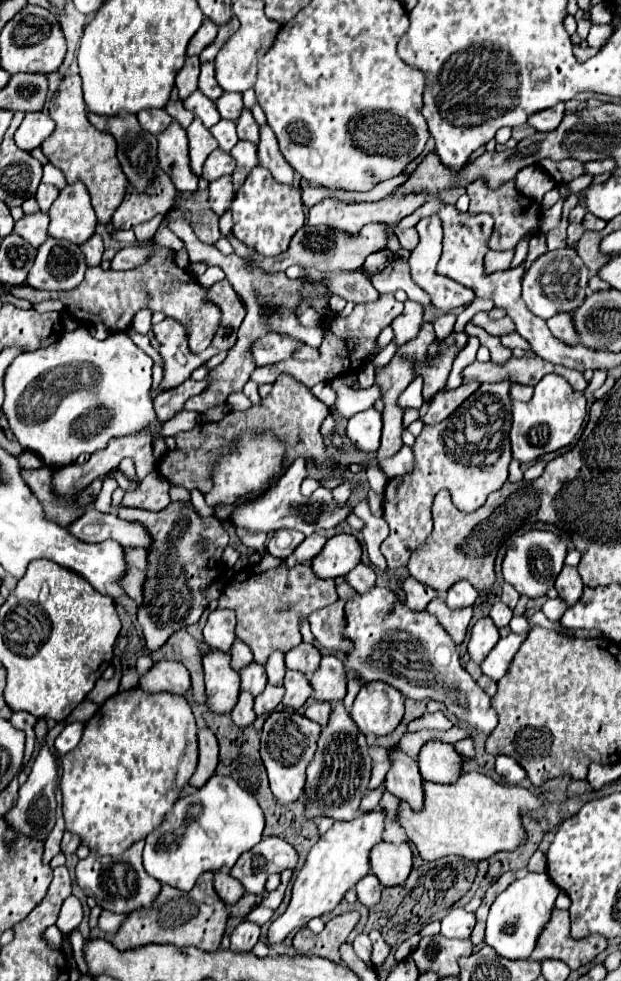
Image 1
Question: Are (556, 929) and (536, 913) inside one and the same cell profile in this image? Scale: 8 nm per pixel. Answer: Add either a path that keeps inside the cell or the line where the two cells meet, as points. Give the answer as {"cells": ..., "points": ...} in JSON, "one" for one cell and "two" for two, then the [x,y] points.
{"cells":"two","points":[[530,958],[532,951],[536,948],[536,941],[539,940],[540,933],[543,932],[544,925],[548,924],[552,909],[555,908]]}

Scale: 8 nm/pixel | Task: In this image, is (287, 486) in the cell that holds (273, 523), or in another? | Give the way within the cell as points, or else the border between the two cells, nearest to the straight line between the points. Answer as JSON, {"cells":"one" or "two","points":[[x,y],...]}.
{"cells":"one","points":[[266,516]]}

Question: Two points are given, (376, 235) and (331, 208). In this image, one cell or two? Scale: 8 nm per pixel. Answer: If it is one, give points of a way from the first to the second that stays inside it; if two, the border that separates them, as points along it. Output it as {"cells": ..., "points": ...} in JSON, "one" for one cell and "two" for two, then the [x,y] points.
{"cells":"two","points":[[306,223],[313,226],[325,225],[332,229],[341,229],[349,234],[359,233],[360,229],[369,224],[385,224]]}

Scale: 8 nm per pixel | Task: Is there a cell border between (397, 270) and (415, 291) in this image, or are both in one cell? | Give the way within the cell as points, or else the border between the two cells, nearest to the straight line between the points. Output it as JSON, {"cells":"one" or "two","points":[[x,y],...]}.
{"cells":"one","points":[[402,282]]}

